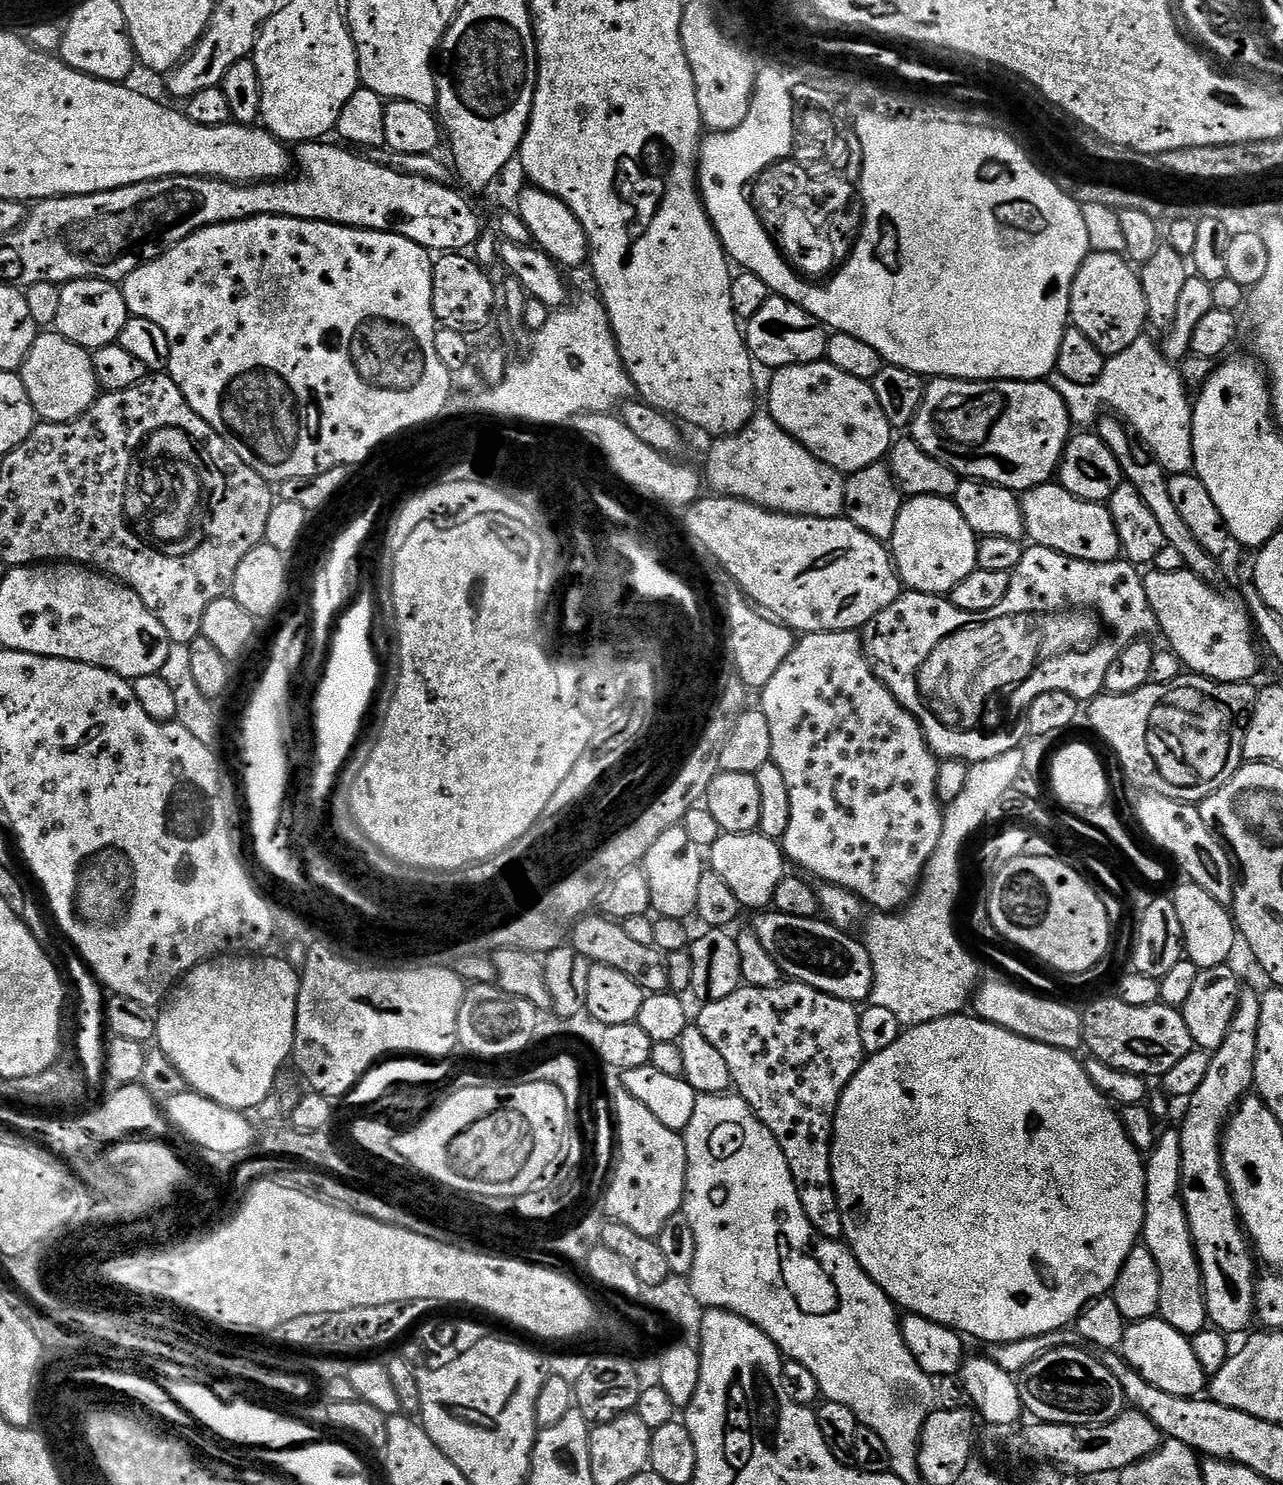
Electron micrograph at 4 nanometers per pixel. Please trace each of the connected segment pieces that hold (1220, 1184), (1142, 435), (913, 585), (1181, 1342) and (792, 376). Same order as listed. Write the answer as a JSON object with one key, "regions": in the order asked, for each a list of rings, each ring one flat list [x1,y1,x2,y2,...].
{"regions":[[[1245,987,1238,998,1230,1030,1215,1052,1206,1079,1193,1096,1187,1097,1188,1109,1184,1121,1178,1124,1182,1138,1182,1174,1180,1197,1184,1203,1186,1218,1200,1272,1204,1275,1204,1301,1208,1307,1209,1321,1225,1334,1240,1332,1254,1324,1256,1316,1256,1290,1258,1275,1252,1265,1254,1252,1250,1247,1242,1221,1228,1189,1224,1176,1222,1155,1222,1129,1228,1117,1236,1111,1236,1105,1253,1091,1254,1062,1258,1054,1258,1018,1262,1018,1261,993]],[[1139,336,1126,346,1126,350,1107,357,1102,374,1093,384,1078,386,1074,382,1066,382,1058,371,1047,377,1046,383,1066,402,1073,425,1091,425,1101,415,1100,404,1105,404,1108,407,1105,409,1115,413,1131,429,1135,439,1151,452,1165,472,1174,476,1186,474,1193,471,1194,462,1193,401,1190,396,1188,400,1189,389,1181,369,1164,357,1161,347,1150,336]],[[913,496,905,499,903,506,898,514,898,522,894,522,894,534,890,541,890,555,896,565,896,571,903,583,914,592,928,592,932,596,941,594,951,594,954,586,958,586,958,582,962,582,962,578,966,578,971,572,976,571,976,546,978,543,978,534,968,525,966,518,962,518,962,510,958,510,955,499,947,496]],[[1153,1318,1129,1323,1124,1329,1122,1355,1135,1372,1150,1382,1150,1386,1158,1386,1158,1390,1166,1390,1166,1394,1174,1394,1178,1398,1196,1398,1203,1393,1200,1392,1203,1388,1205,1391,1206,1377,1194,1354,1191,1339,1174,1330,1170,1322]],[[827,362,799,364,775,369,768,384,767,415,778,422,814,458,834,470,851,474,871,464,879,464,894,443,894,430,874,398,871,383,842,374]]]}

